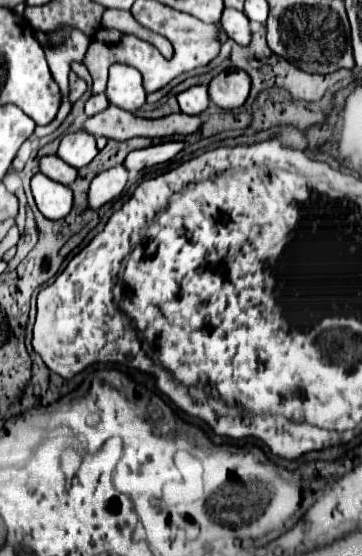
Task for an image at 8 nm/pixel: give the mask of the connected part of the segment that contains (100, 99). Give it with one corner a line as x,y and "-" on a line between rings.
102,93
102,95
92,95
88,101
86,101
86,115
96,115
96,113
102,113
106,107
108,107
108,97

